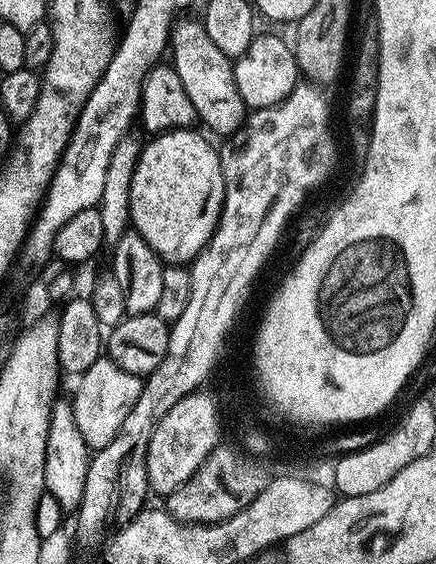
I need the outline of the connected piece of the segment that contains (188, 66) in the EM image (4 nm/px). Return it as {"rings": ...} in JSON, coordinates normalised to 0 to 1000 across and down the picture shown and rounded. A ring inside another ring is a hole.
{"rings":[[[433,37],[427,44],[408,43],[392,59],[392,113],[406,124],[411,140],[420,140],[420,156],[438,174],[438,183],[447,183],[459,220],[470,220],[468,227],[482,238],[500,236],[516,243],[523,236],[534,236],[562,215],[567,188],[555,176],[548,154],[539,147],[534,131],[537,110],[493,76],[484,76],[470,64],[468,43]],[[424,66],[452,66],[445,73],[424,73]],[[489,234],[489,236],[486,236]]]}

